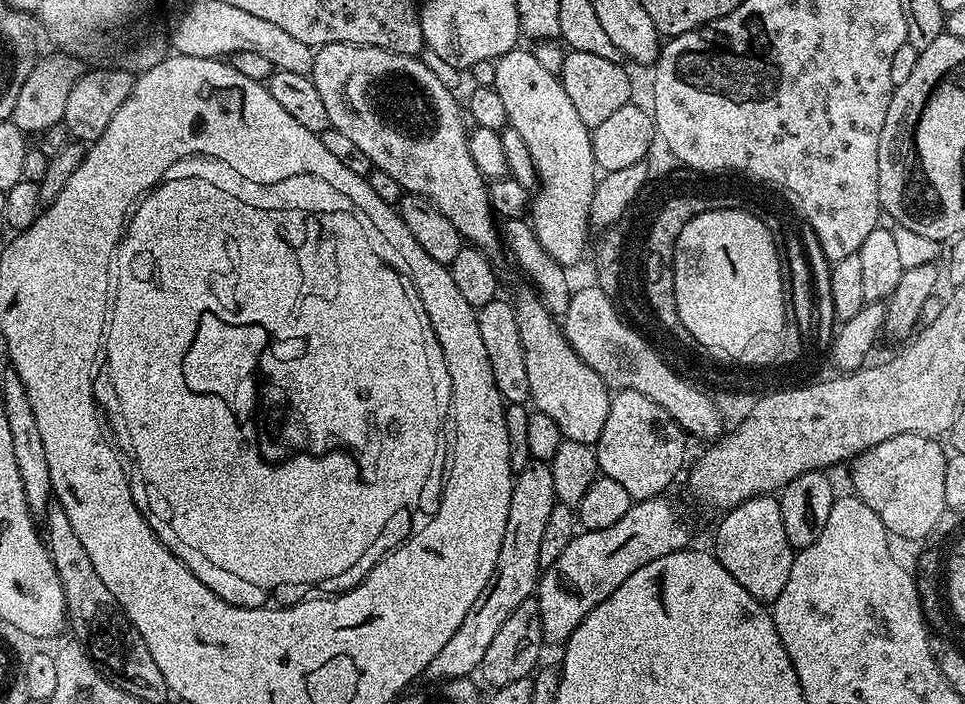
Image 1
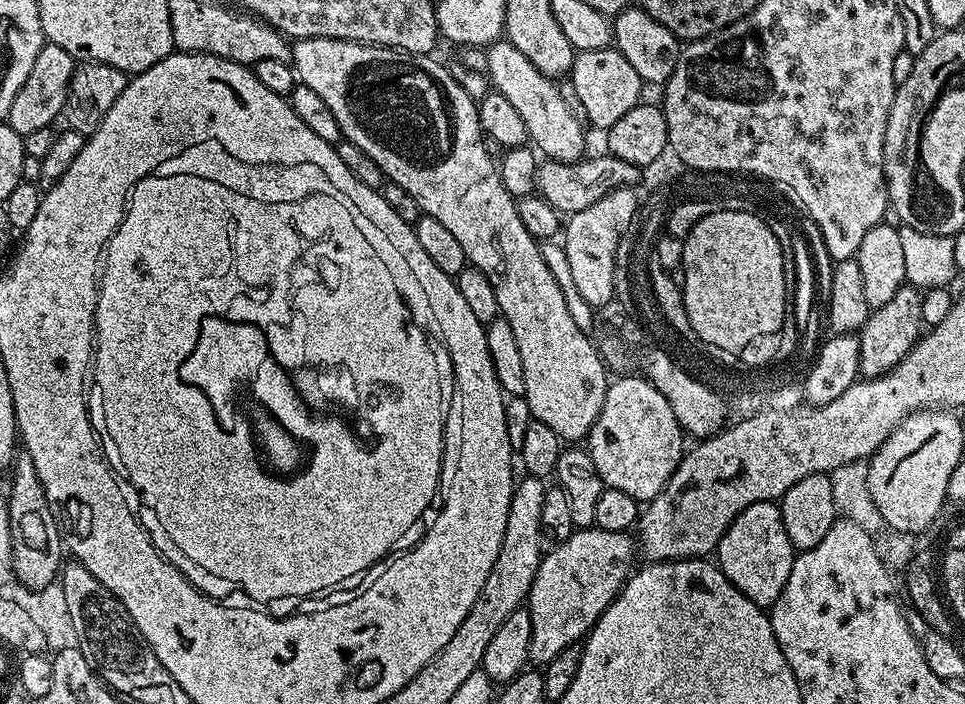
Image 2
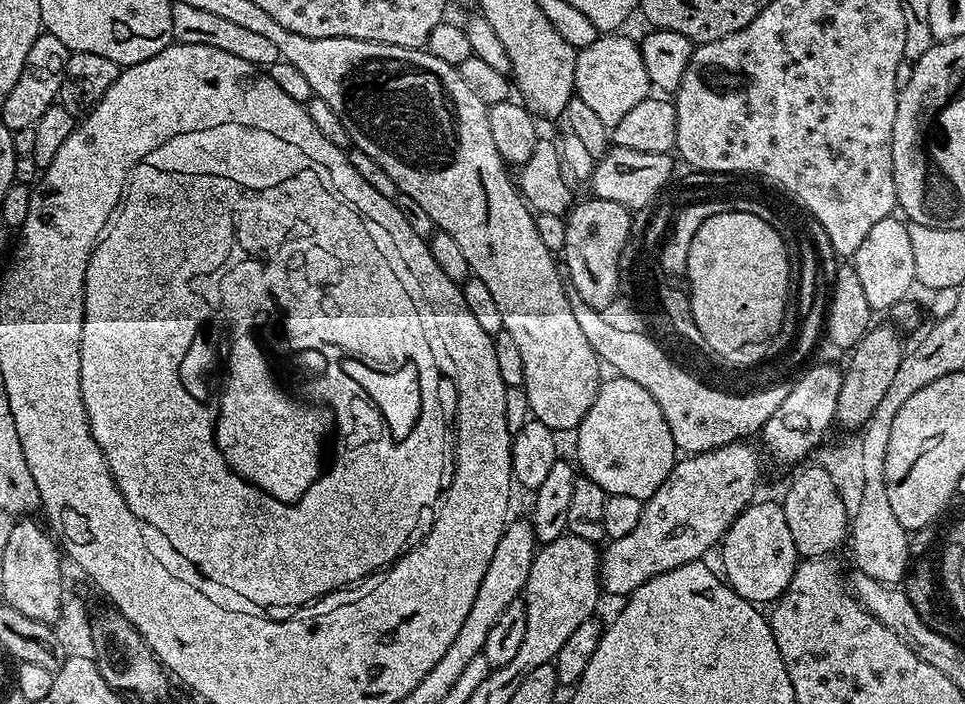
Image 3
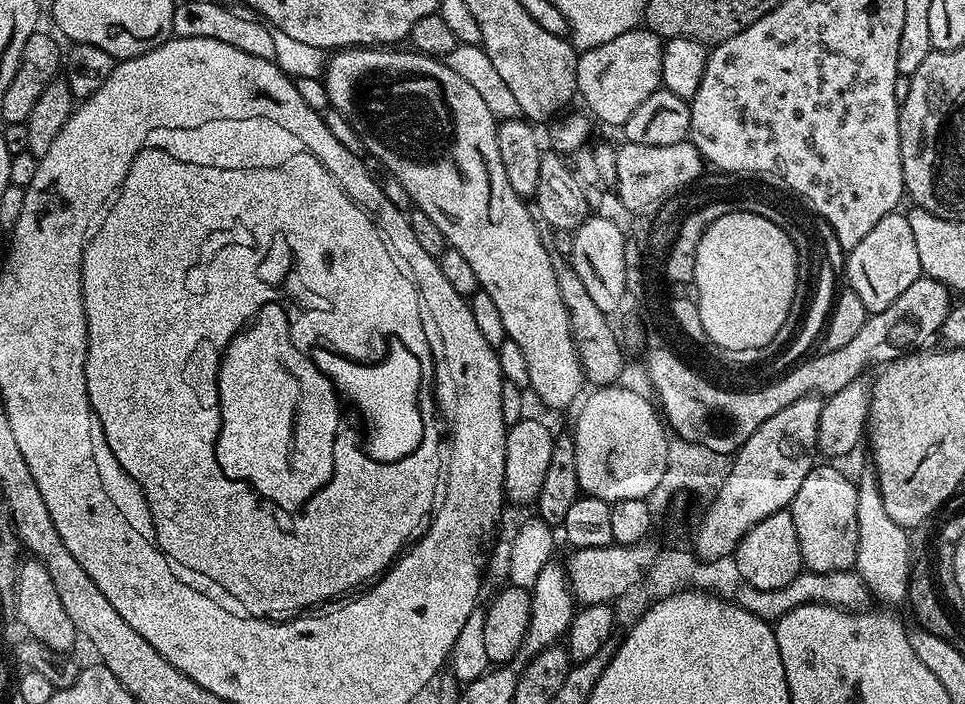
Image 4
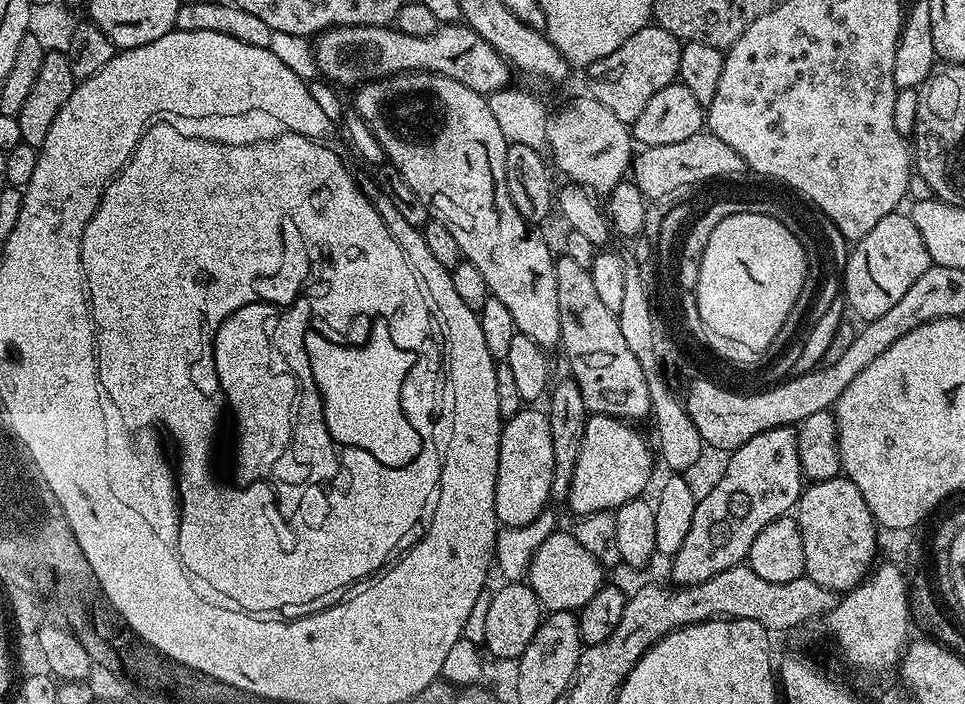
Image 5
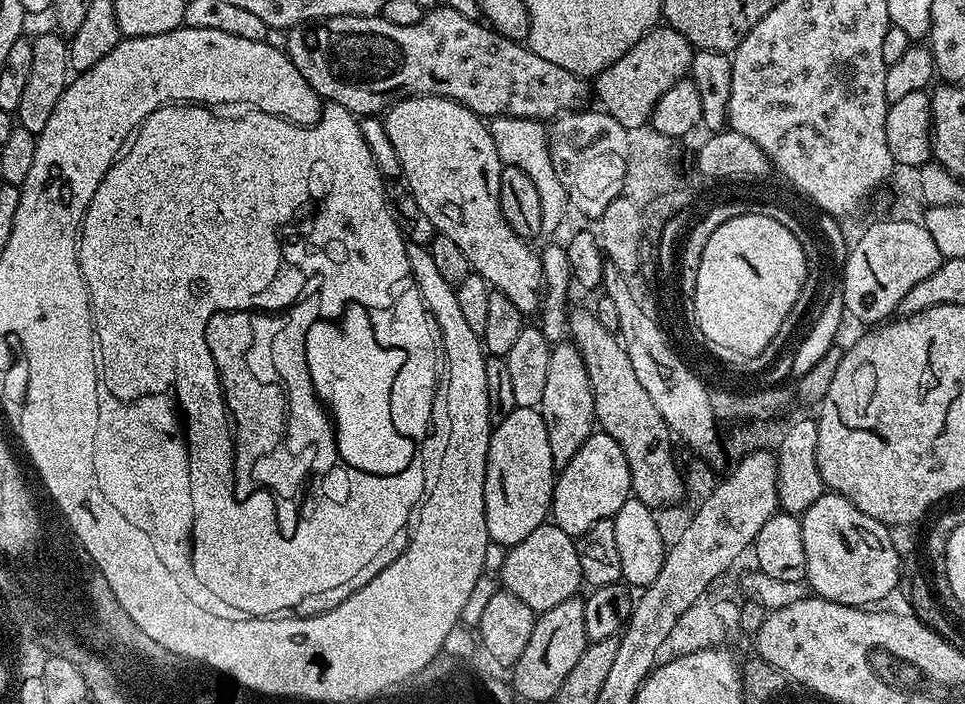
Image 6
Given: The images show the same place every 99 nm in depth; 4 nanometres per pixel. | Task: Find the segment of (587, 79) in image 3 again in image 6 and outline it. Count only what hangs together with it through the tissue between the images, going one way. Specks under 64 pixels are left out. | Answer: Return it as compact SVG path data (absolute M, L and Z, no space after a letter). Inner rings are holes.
M667 26L653 28L634 46L630 46L630 50L626 50L626 54L622 54L622 58L618 58L618 62L606 66L606 70L602 70L599 76L595 77L596 96L600 99L599 107L626 129L647 125L652 119L652 111L658 98L662 98L662 94L666 94L666 90L670 90L670 86L674 86L674 82L683 80L689 75L693 55L692 43L686 38L682 38L682 34L678 34L678 30Z

